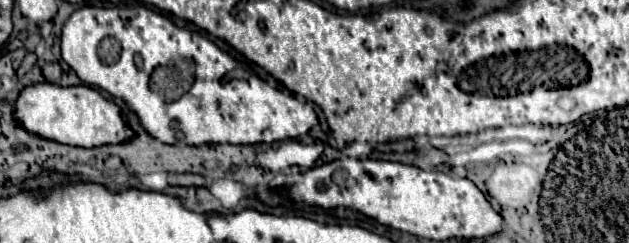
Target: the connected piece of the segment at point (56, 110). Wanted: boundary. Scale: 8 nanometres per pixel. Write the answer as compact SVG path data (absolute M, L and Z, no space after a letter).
M50 83L28 85L16 101L16 119L32 133L38 133L46 139L54 139L58 143L78 147L126 143L136 137L128 121L122 117L120 107L88 85L80 87L60 87Z

